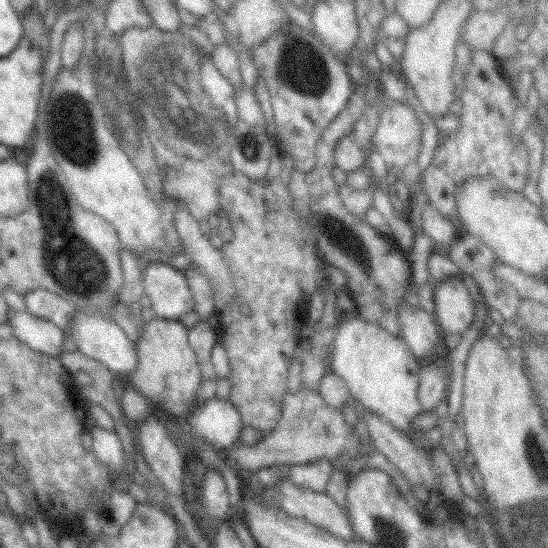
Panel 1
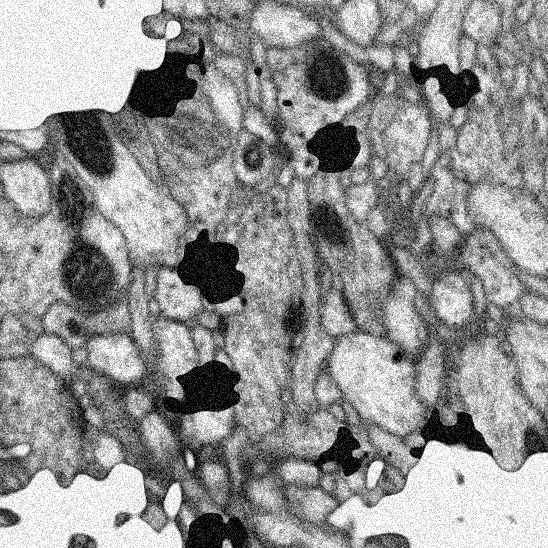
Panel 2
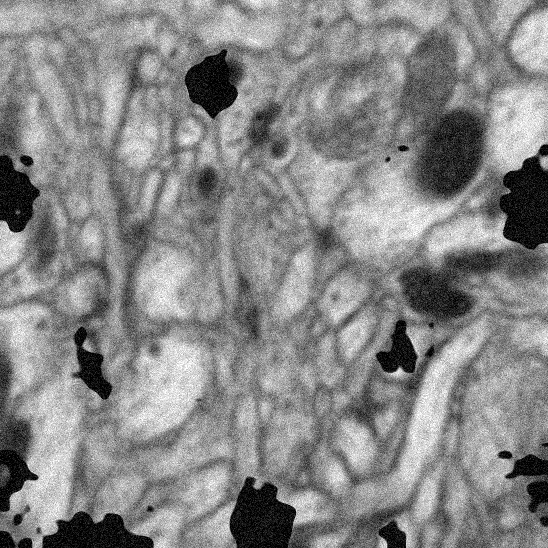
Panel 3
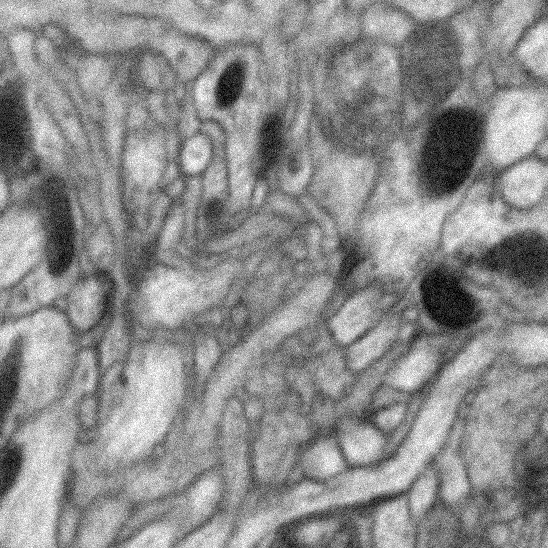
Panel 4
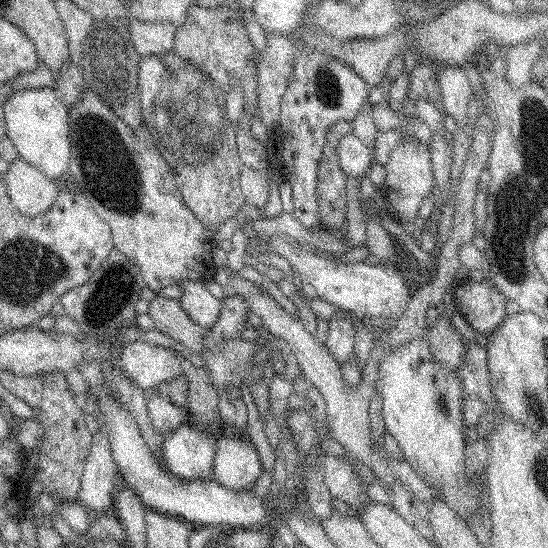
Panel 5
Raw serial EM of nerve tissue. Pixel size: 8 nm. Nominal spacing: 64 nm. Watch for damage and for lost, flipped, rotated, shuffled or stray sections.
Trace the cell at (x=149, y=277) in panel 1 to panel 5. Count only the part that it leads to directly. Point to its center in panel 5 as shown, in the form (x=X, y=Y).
(x=201, y=306)

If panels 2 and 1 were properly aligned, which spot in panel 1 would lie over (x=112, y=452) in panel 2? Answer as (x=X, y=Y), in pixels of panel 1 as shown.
(x=115, y=452)

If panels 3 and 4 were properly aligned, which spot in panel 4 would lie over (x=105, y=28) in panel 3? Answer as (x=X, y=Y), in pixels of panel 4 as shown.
(x=98, y=26)

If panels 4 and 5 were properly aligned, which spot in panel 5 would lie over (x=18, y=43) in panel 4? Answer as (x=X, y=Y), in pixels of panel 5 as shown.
(x=522, y=61)

